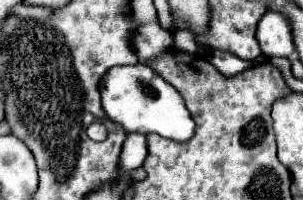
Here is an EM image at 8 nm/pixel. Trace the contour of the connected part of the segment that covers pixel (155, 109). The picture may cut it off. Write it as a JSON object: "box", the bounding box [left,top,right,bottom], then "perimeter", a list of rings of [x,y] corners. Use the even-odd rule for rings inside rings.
{"box":[101,64,195,142],"perimeter":[[[145,64],[111,68],[101,80],[101,100],[107,116],[121,124],[127,132],[153,132],[175,142],[187,142],[195,134],[195,122],[187,112],[179,92]]]}

